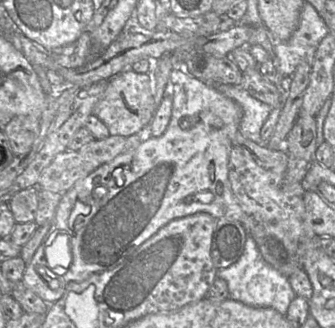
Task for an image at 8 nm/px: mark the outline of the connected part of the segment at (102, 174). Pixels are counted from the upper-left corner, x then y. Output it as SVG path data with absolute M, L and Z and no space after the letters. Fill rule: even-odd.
M182 65L175 66L175 68L173 68L173 70L171 71L169 94L172 97L171 118L165 132L162 135L158 137L154 137L148 134L140 135L137 144L132 149L116 156L113 160L109 161L108 163L99 166L88 176L78 180L71 189L62 193L62 198L59 202L54 219L51 223L51 229L44 238L41 245L37 248L31 261L26 265L23 278L21 280L22 284L26 288L30 289L32 292L38 295L48 305L55 303L63 296L68 283L82 282L95 273L99 273L119 265L129 255L131 255L142 243L144 243L146 240L152 237L160 228L162 228L163 226L165 226L167 223L169 223L174 219L193 215L199 212L206 212L211 216L215 217L216 219L225 217L228 219L237 220L243 224L245 220L245 212L242 206L240 205L240 202L234 196L231 190L231 185L228 177L228 163L229 163L229 154L232 148L232 139L235 132L239 130L239 125L243 114L240 105L231 98L225 96L223 93L218 91L213 84L197 79L191 74L189 74ZM77 199L81 200L81 202L83 203L85 202L88 203L89 213L87 213L86 215L84 214L79 215L77 219L75 218L73 224L72 211ZM59 234L68 234L70 236L72 262L70 267L67 269L66 273L64 273L63 275L55 274L57 276L56 278L58 278L60 281L60 286L56 290L52 290L47 284L47 282L41 277L41 275L38 274L37 267L46 267L49 268L50 272L53 271L52 268L49 267L48 262L46 261L45 249L55 240L55 238Z

